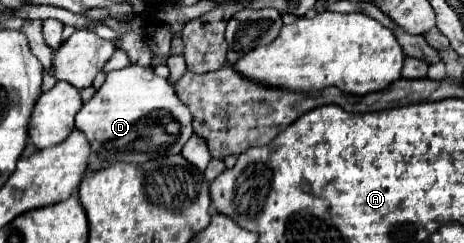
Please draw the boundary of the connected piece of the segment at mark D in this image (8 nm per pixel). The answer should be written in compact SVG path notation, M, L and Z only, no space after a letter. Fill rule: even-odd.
M135 64L107 74L103 86L77 112L75 128L87 136L91 146L87 158L89 172L109 168L113 162L143 164L153 158L179 154L193 136L191 112L177 98L169 80L159 78L153 68Z

